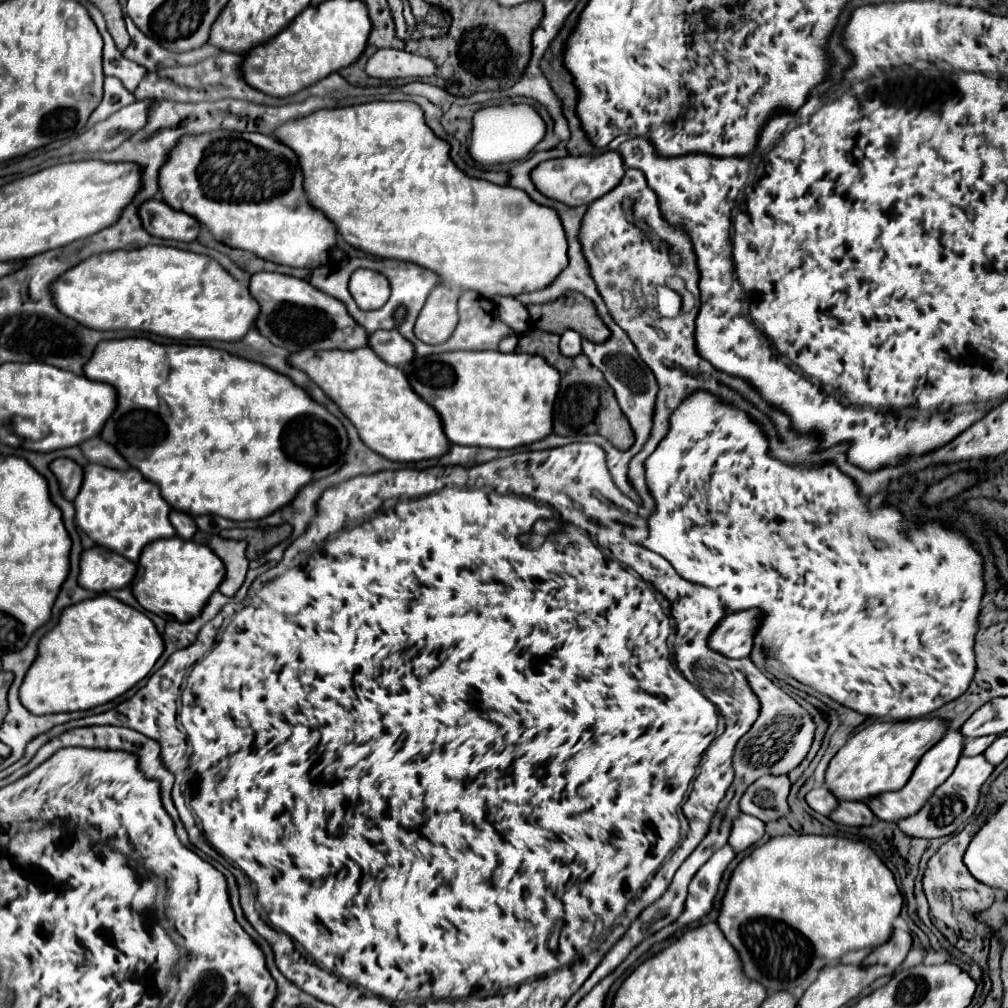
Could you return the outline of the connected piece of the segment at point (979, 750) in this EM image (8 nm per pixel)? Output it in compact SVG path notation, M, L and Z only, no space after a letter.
M979 736L979 738L973 738L973 740L965 740L965 748L963 748L963 754L965 756L977 756L977 754L983 754L991 742L995 740L997 736Z

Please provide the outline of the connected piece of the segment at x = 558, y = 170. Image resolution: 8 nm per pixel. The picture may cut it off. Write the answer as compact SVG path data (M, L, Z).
M607 150L597 156L565 156L565 158L553 158L543 164L539 164L531 178L537 186L537 190L553 200L565 202L569 206L583 206L591 204L597 198L605 196L609 190L613 190L621 178L625 176L625 166L621 160L621 154L615 150Z

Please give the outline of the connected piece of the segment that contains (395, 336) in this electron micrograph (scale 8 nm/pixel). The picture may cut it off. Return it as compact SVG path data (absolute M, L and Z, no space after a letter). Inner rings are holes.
M379 330L369 334L369 348L391 366L405 366L415 358L415 348L397 330Z

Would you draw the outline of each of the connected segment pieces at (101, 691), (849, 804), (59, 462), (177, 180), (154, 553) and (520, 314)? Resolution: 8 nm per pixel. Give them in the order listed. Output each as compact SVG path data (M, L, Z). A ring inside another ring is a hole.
M111 596L83 600L65 608L59 624L41 638L39 656L21 684L19 698L31 714L89 710L133 688L161 654L163 640L143 612ZM145 652L149 652L149 664L145 664Z
M841 800L837 808L829 814L829 818L843 826L871 826L871 822L875 820L875 814L865 802Z
M57 458L51 462L51 470L59 478L63 496L67 500L75 500L77 492L81 490L81 484L83 484L83 466L79 466L71 458Z
M231 130L183 136L159 170L159 190L171 208L187 212L203 226L209 226L215 240L231 248L253 252L263 260L313 270L325 266L329 262L329 254L337 250L337 228L321 210L309 204L297 154L275 136Z
M179 536L155 540L147 544L139 562L137 576L131 590L137 602L147 610L163 618L173 618L181 622L189 622L201 614L201 606L205 606L205 596L209 596L221 586L225 578L225 566L215 552L207 546L197 544L193 540L181 540Z
M495 298L499 304L499 316L509 324L515 332L523 332L529 326L529 312L527 308L515 298Z

